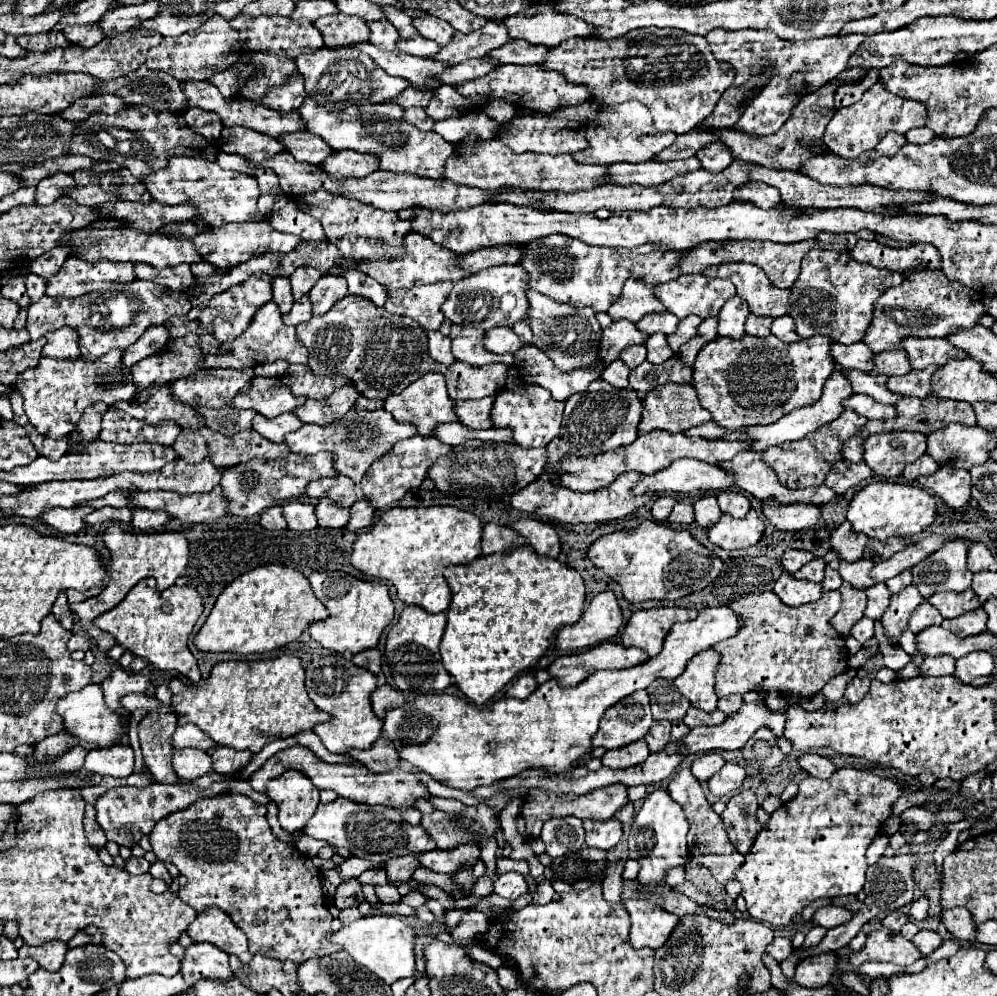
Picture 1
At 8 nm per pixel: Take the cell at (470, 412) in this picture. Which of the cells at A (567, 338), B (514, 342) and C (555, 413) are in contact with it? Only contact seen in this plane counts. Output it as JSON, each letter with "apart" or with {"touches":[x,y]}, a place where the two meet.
{"A":"apart","B":"apart","C":{"touches":[490,411]}}

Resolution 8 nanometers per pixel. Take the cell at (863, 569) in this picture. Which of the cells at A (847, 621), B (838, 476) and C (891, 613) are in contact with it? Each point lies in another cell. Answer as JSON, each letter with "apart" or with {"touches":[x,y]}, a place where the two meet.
{"A":{"touches":[854,587]},"B":"apart","C":"apart"}

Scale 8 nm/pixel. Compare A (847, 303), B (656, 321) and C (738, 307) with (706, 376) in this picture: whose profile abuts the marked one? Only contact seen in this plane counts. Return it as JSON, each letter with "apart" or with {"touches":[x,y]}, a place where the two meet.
{"A":{"touches":[819,336]},"B":"apart","C":{"touches":[730,337]}}

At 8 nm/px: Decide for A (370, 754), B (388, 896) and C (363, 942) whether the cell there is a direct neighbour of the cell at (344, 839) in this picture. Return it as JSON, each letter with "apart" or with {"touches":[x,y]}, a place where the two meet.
{"A":"apart","B":"apart","C":"apart"}

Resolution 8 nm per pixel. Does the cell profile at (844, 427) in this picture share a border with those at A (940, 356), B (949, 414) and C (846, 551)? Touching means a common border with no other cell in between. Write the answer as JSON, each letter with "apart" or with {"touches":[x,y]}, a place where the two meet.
{"A":"apart","B":{"touches":[850,437]},"C":"apart"}

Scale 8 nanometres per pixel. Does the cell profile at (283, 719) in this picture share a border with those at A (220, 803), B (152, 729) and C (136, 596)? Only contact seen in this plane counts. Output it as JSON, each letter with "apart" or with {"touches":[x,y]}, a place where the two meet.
{"A":"apart","B":{"touches":[174,713]},"C":{"touches":[188,681]}}

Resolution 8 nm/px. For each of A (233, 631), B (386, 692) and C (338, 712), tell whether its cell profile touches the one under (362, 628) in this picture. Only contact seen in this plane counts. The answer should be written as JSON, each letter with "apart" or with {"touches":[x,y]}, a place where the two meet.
{"A":{"touches":[321,602]},"B":"apart","C":{"touches":[338,653]}}

